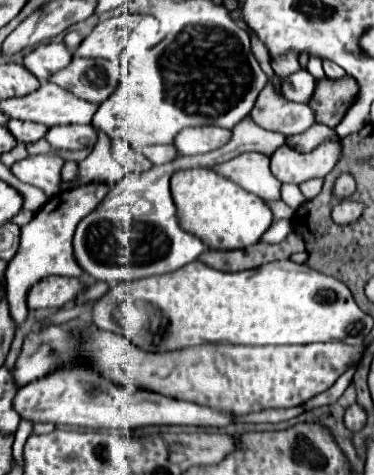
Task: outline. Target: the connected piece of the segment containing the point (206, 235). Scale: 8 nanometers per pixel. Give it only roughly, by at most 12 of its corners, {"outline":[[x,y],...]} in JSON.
{"outline":[[204,167],[176,171],[180,227],[210,249],[254,245],[260,197]]}

